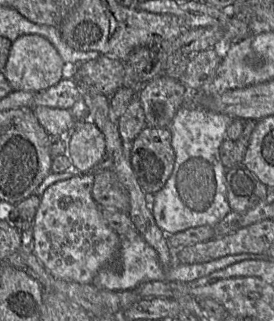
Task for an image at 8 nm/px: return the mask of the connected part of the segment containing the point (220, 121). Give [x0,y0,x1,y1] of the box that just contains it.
[151,102,233,235]

